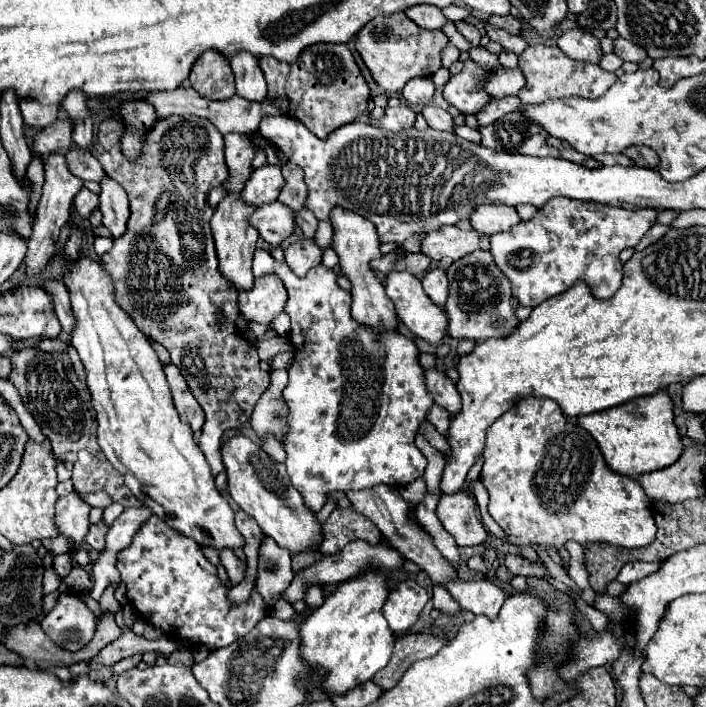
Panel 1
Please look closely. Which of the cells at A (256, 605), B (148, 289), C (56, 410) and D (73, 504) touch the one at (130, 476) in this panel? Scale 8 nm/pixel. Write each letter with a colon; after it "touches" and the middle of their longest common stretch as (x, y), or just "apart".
A: touches (177, 529)
B: touches (121, 306)
C: touches (112, 465)
D: apart

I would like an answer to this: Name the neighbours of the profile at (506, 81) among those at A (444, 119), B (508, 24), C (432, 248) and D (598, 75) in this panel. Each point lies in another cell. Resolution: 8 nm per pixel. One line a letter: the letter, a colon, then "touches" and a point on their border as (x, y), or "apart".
A: apart
B: apart
C: apart
D: touches (524, 78)

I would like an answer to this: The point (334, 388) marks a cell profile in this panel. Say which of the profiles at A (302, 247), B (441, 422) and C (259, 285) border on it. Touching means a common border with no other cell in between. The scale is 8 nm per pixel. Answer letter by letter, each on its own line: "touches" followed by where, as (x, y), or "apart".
A: touches (297, 274)
B: touches (428, 410)
C: touches (282, 282)

